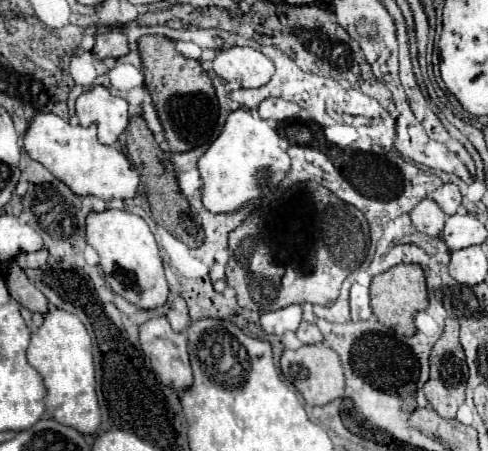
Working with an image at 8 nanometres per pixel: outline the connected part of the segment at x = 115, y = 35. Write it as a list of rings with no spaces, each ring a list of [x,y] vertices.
[[[109,29],[109,31],[99,31],[95,33],[95,45],[93,45],[93,53],[99,59],[107,59],[107,57],[123,57],[129,53],[127,47],[127,37],[123,31],[119,29]]]

